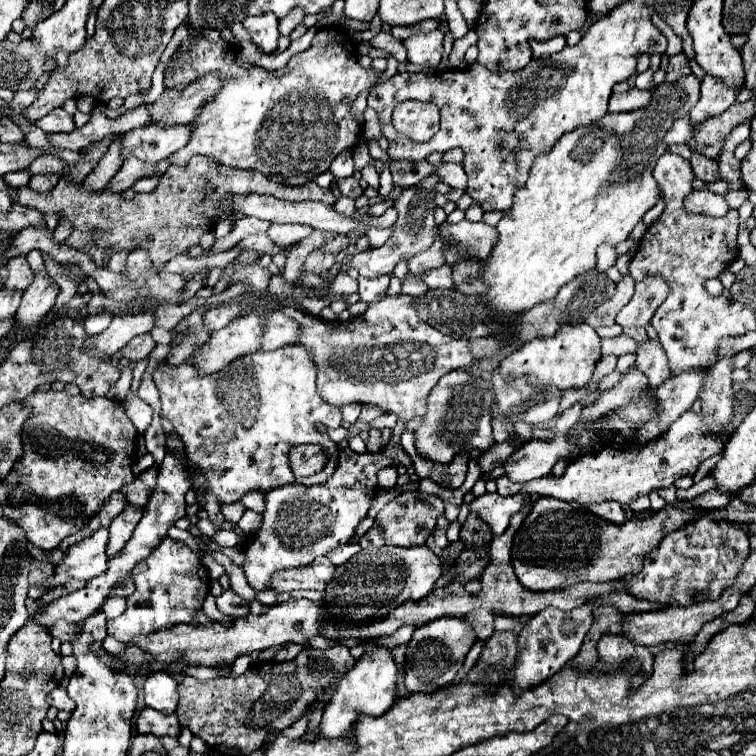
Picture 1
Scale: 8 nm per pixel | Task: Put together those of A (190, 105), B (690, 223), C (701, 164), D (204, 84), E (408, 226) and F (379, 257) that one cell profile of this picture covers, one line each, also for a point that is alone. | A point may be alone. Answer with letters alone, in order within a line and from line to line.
A D
B
C
E F

